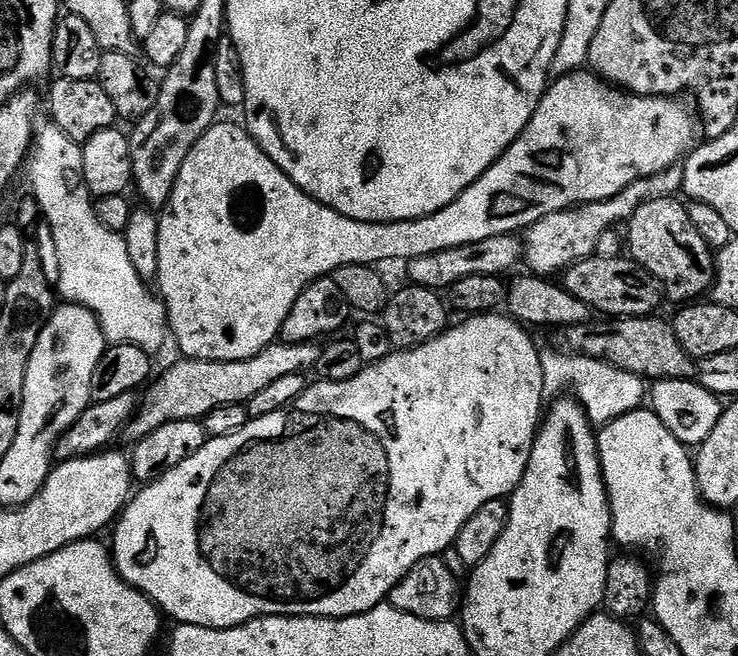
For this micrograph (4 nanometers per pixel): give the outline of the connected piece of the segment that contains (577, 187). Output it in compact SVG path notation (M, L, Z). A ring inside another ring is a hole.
M588 70L572 72L569 76L563 76L561 80L555 81L549 87L534 114L534 118L530 118L524 133L498 157L496 164L490 166L490 170L486 170L486 174L482 174L482 178L475 180L459 198L454 202L450 202L450 206L434 213L433 216L423 216L417 220L399 220L393 224L358 222L354 218L346 218L342 214L338 214L332 208L327 208L322 202L315 200L313 196L307 196L262 151L256 139L248 133L247 127L241 126L239 123L236 125L217 122L206 130L206 134L202 134L202 138L198 138L198 142L190 150L186 162L182 162L182 170L178 174L178 182L174 186L172 197L168 200L167 206L159 213L158 270L156 271L155 283L160 284L158 295L164 301L164 309L168 312L168 327L171 335L174 340L176 336L177 346L184 351L181 353L193 360L245 360L267 348L279 337L280 328L286 322L286 314L290 314L294 302L298 302L298 294L302 294L302 290L306 290L308 284L312 284L315 280L331 277L332 273L337 272L342 266L350 266L351 264L381 266L380 264L386 263L387 260L407 262L414 258L426 258L426 254L438 254L439 251L454 250L458 246L470 246L474 242L486 242L486 238L520 234L548 215L564 212L568 208L575 208L582 204L610 200L618 195L620 191L630 186L636 179L658 175L659 172L679 165L692 151L697 143L696 132L698 136L698 130L697 127L695 130L689 114L679 104L680 102L674 98L631 95L609 84L608 81L601 80L599 76Z

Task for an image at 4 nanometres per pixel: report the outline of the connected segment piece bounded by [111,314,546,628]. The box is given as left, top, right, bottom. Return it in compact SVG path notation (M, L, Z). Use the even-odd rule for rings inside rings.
M502 314L469 315L464 320L466 321L465 324L460 324L457 328L455 326L449 327L441 336L435 336L434 339L426 342L420 348L393 351L392 355L386 357L385 360L379 360L377 364L367 365L357 376L346 382L317 379L316 384L309 383L305 387L304 393L295 402L289 404L287 408L274 410L274 414L249 419L248 424L242 426L242 430L238 430L229 436L211 437L208 443L202 446L202 450L198 450L198 454L186 458L186 462L174 466L174 470L170 470L164 476L159 476L158 479L151 481L147 486L141 487L144 489L141 492L139 489L129 499L118 523L115 525L115 528L117 527L116 537L112 540L113 545L111 544L114 549L114 567L118 575L132 588L137 588L145 596L150 597L152 603L160 609L167 619L169 616L170 619L176 620L177 625L189 624L190 626L202 626L203 628L236 628L240 624L257 620L259 616L323 616L325 618L361 616L363 612L369 612L371 608L376 608L377 605L385 603L391 597L392 588L398 586L400 579L415 564L428 560L432 556L440 556L444 554L447 548L449 551L455 545L458 534L462 530L462 526L466 526L468 519L478 510L482 510L482 506L486 506L486 502L511 497L526 474L526 466L530 462L530 454L532 453L532 444L536 441L537 432L540 431L542 413L546 408L546 403L544 404L544 392L546 393L544 360L542 359L542 352L540 356L535 342L528 337L529 329L513 320L511 315L500 315Z

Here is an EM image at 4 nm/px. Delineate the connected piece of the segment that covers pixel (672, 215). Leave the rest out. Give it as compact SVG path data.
M673 197L658 198L657 200L646 200L644 204L634 210L634 214L626 221L628 228L628 240L626 236L626 248L630 251L631 259L651 274L662 289L663 295L672 300L684 300L680 302L692 302L714 284L714 252L708 243L698 234L698 226L690 222L690 214L687 207Z

